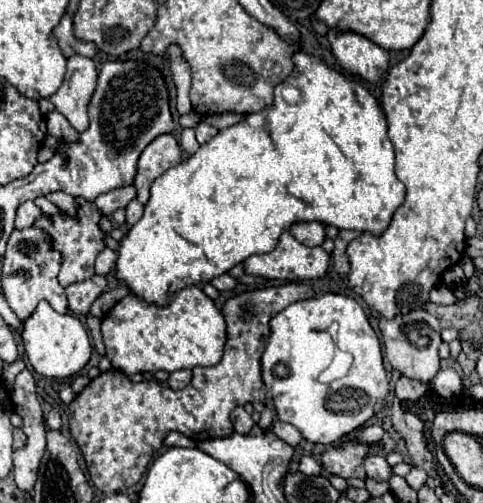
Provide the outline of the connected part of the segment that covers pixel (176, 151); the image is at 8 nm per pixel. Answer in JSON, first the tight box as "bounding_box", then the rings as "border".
{"bounding_box":[134,135,182,205],"border":[[[160,135],[156,137],[140,155],[138,161],[138,173],[134,179],[136,187],[136,199],[144,205],[150,197],[150,185],[156,177],[160,177],[170,167],[178,165],[182,161],[182,151],[178,141],[172,135]]]}

